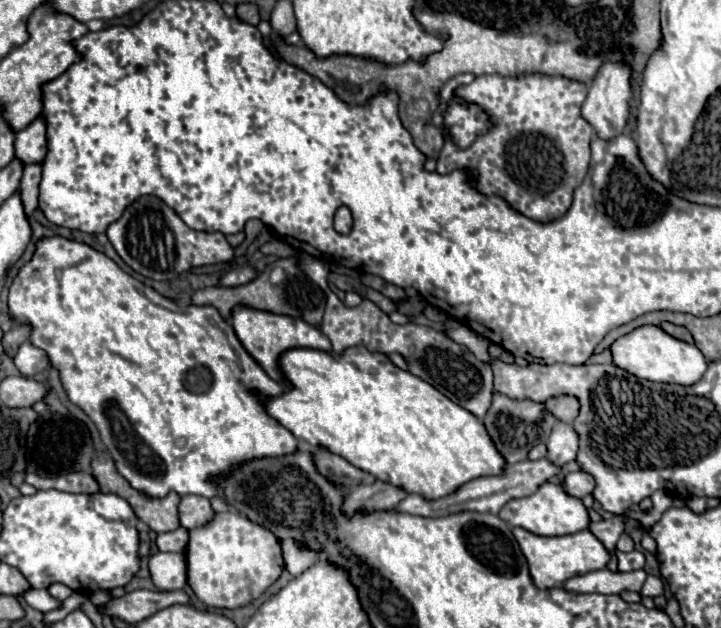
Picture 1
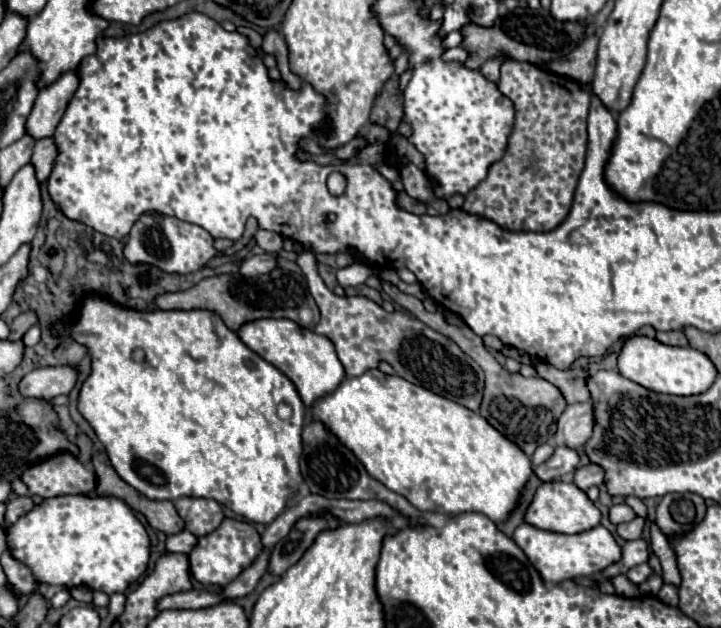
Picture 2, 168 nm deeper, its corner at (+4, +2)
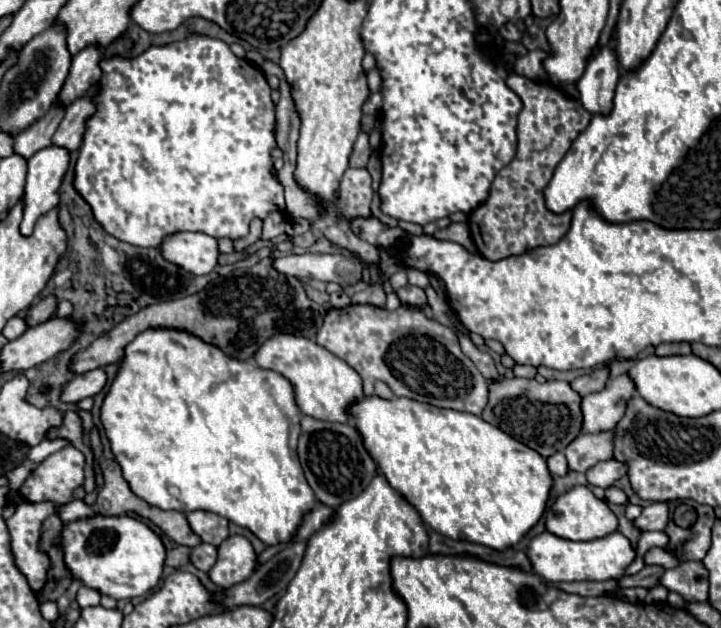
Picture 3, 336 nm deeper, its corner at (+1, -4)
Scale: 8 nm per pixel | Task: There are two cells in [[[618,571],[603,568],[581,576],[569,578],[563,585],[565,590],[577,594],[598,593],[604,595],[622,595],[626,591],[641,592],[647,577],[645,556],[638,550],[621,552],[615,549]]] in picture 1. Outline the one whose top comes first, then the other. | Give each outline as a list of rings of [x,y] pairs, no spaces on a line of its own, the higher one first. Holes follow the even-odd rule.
[[[615,549],[617,557],[618,571],[630,572],[631,570],[646,569],[645,556],[638,550],[632,550],[632,552],[621,552],[621,550]]]
[[[604,567],[603,570],[569,578],[563,587],[577,594],[622,595],[628,590],[640,593],[646,577],[646,569],[612,572]]]

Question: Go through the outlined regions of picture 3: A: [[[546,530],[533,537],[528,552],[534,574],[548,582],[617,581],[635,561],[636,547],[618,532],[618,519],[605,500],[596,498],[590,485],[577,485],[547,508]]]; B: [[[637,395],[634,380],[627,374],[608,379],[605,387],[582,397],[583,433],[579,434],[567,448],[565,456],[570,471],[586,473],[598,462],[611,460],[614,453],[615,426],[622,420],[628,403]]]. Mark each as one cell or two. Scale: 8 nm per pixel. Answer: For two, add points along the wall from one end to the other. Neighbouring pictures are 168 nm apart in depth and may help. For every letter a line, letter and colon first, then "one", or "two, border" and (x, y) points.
A: two, border (547, 531), (574, 540), (595, 539), (617, 531)
B: two, border (613, 429), (598, 431), (583, 432)

